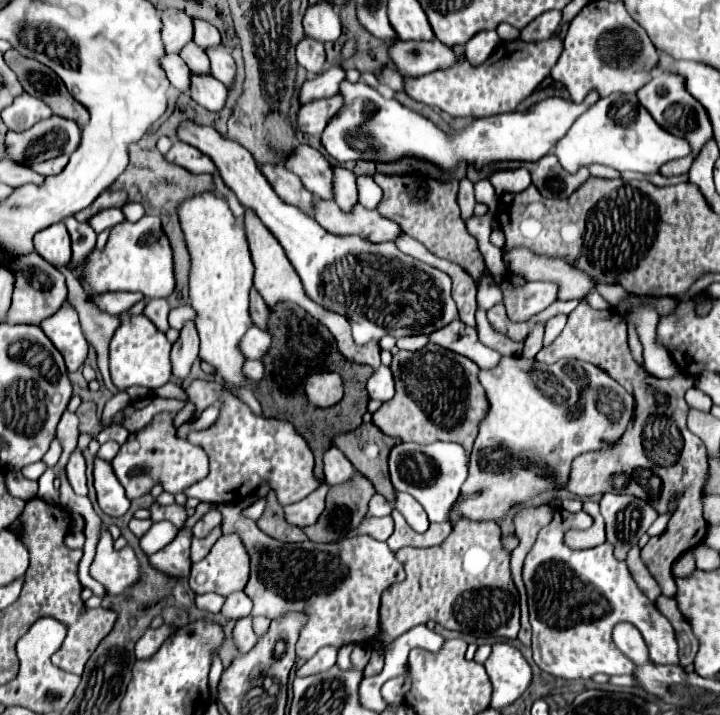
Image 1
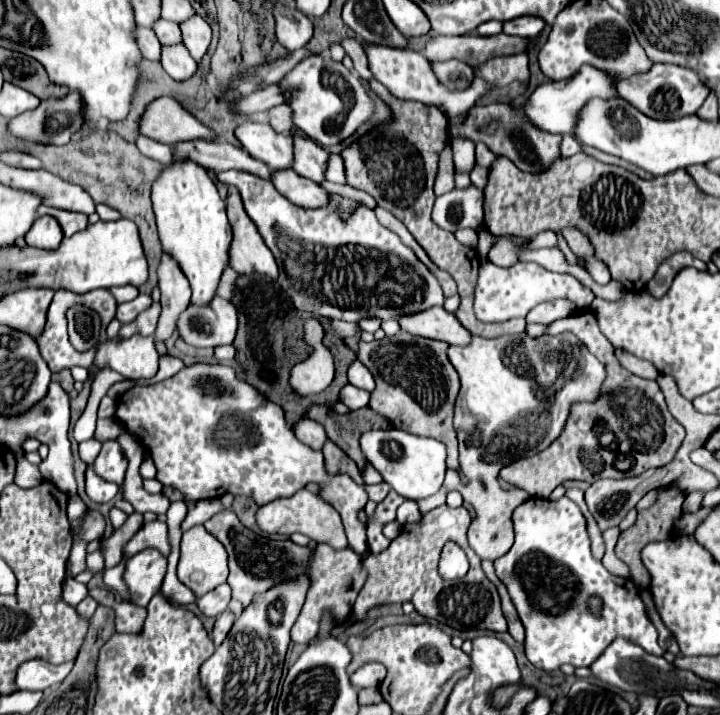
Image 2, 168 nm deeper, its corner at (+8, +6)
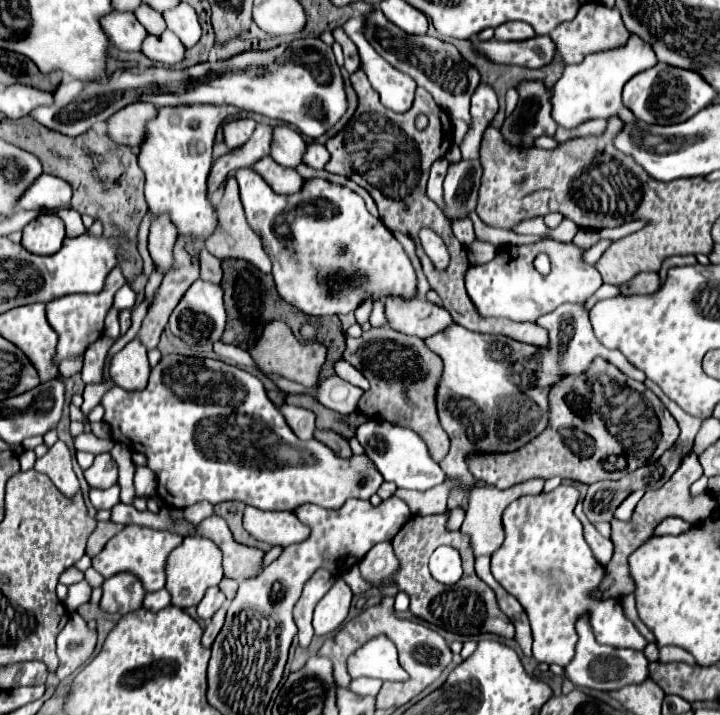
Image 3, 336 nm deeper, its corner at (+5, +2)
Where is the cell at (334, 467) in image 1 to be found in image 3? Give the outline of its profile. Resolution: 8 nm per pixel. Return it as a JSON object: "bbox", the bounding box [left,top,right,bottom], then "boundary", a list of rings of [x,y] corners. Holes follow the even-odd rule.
{"bbox":[279,404,315,440],"boundary":[[[283,404],[283,406],[279,406],[279,410],[285,416],[285,420],[291,426],[291,430],[301,440],[311,440],[313,438],[315,414],[311,410],[305,410],[305,408],[299,408],[299,406],[291,406],[291,404]]]}

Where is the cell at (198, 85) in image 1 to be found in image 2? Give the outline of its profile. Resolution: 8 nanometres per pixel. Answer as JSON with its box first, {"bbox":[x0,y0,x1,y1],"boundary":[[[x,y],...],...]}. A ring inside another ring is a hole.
{"bbox":[162,46,198,82],"boundary":[[[162,46],[162,66],[178,82],[190,80],[198,70],[196,60],[192,60],[184,46]]]}

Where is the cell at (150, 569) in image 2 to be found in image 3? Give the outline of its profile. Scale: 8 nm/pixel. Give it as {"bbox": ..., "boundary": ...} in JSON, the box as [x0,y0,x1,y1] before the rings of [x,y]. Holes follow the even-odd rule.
{"bbox":[99,574,145,614],"boundary":[[[133,574],[111,576],[109,580],[103,582],[101,588],[103,588],[103,596],[101,596],[99,608],[103,612],[127,614],[127,612],[141,608],[145,590]]]}

